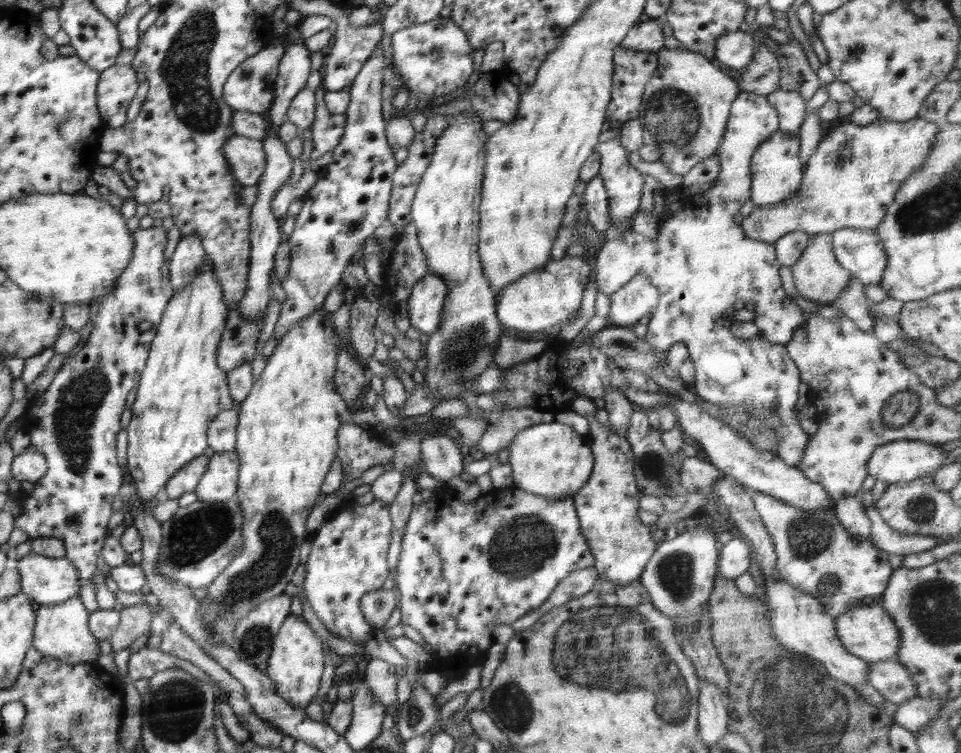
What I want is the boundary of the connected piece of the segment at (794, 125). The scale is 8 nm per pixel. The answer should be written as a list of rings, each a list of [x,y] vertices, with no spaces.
[[[776,88],[776,92],[766,96],[766,101],[772,104],[778,113],[780,132],[790,134],[790,136],[799,136],[800,127],[806,116],[806,100],[802,94]]]

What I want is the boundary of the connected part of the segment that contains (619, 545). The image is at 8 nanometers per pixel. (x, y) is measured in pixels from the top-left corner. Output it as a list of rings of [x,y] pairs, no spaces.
[[[576,398],[569,410],[589,421],[591,430],[587,441],[595,459],[588,482],[572,496],[581,533],[594,556],[593,567],[599,578],[626,586],[639,578],[658,545],[652,541],[653,528],[647,528],[638,518],[639,500],[643,494],[634,476],[634,454],[627,439],[603,428],[595,420],[598,408],[591,399]]]

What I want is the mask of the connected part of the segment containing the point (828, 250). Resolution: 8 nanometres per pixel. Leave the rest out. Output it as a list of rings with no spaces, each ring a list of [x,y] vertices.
[[[830,233],[811,235],[808,246],[806,246],[796,264],[790,266],[790,269],[797,294],[802,295],[807,302],[828,303],[836,300],[840,296],[840,292],[848,288],[853,277],[850,270],[836,261]]]

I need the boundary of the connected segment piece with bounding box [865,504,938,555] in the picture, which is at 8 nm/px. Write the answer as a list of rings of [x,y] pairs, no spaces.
[[[874,504],[866,507],[865,512],[871,523],[870,539],[876,548],[885,550],[887,553],[909,555],[930,550],[938,543],[938,538],[934,536],[906,535],[894,531],[881,518],[880,511],[878,511],[878,507],[874,507]]]

